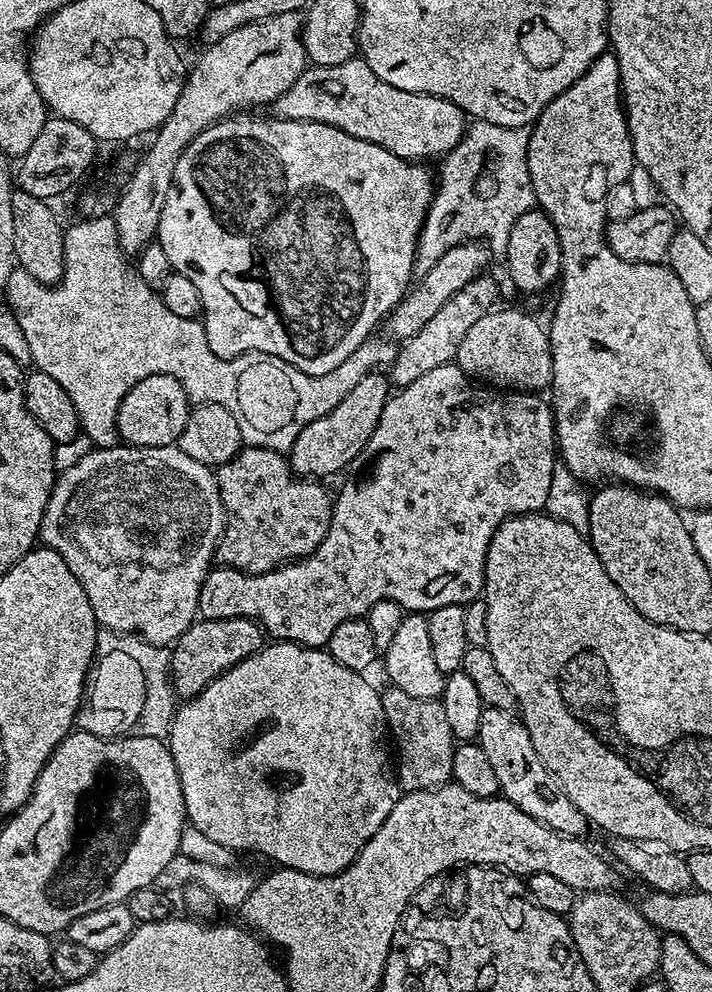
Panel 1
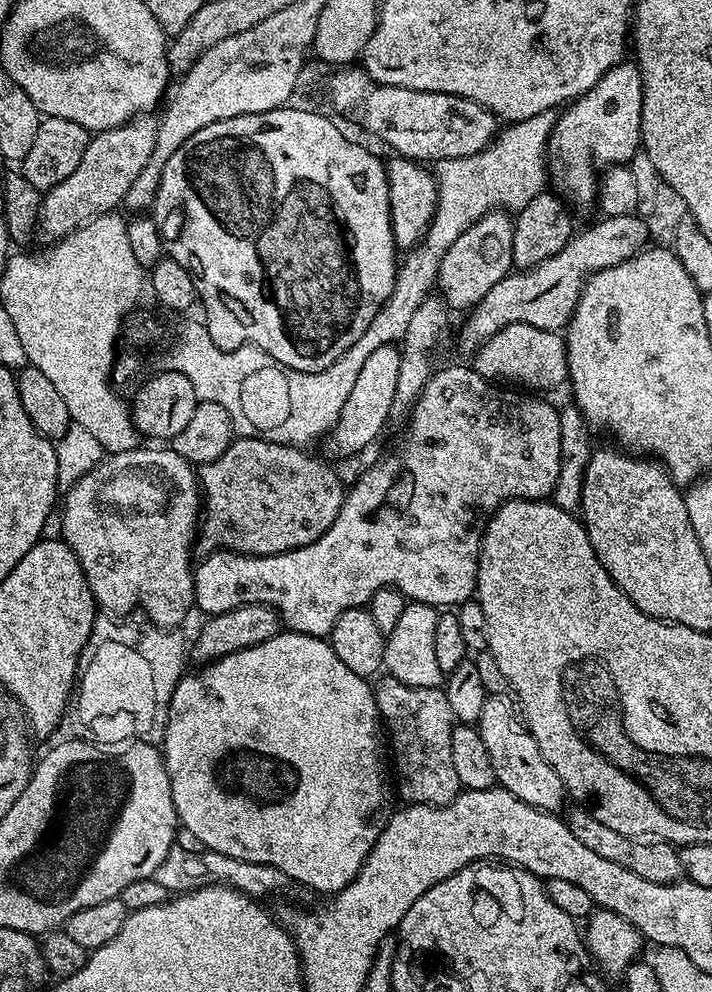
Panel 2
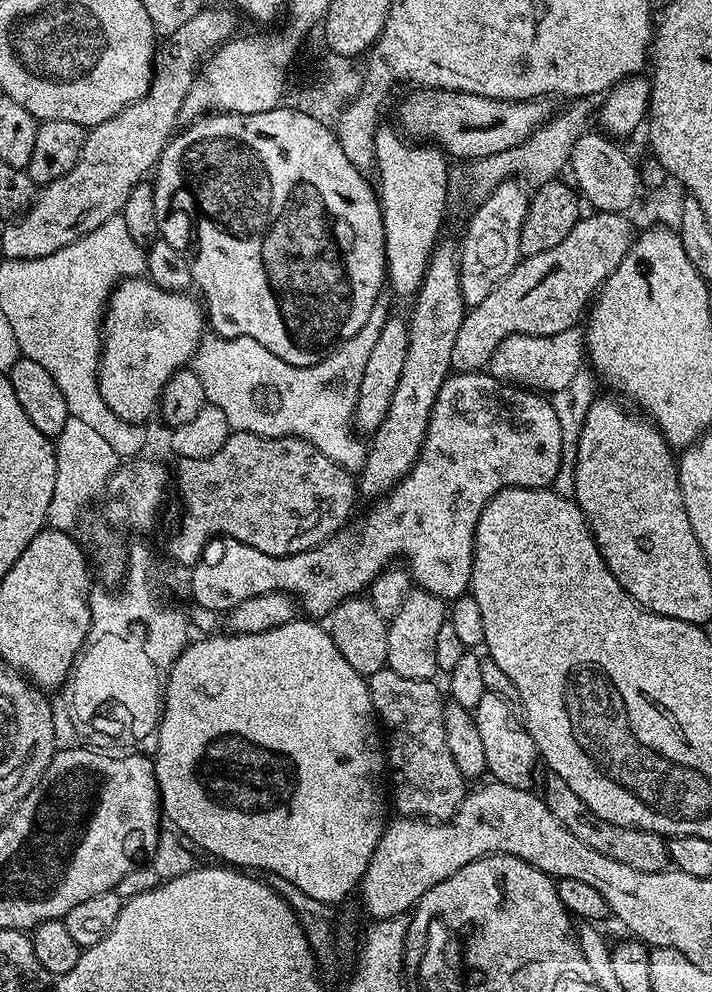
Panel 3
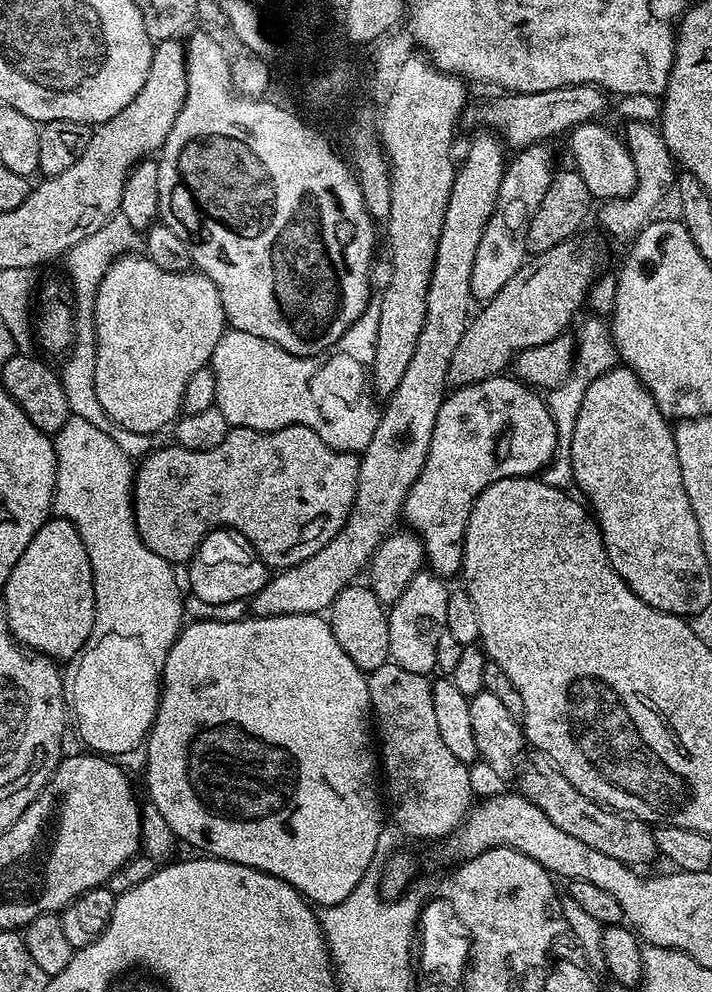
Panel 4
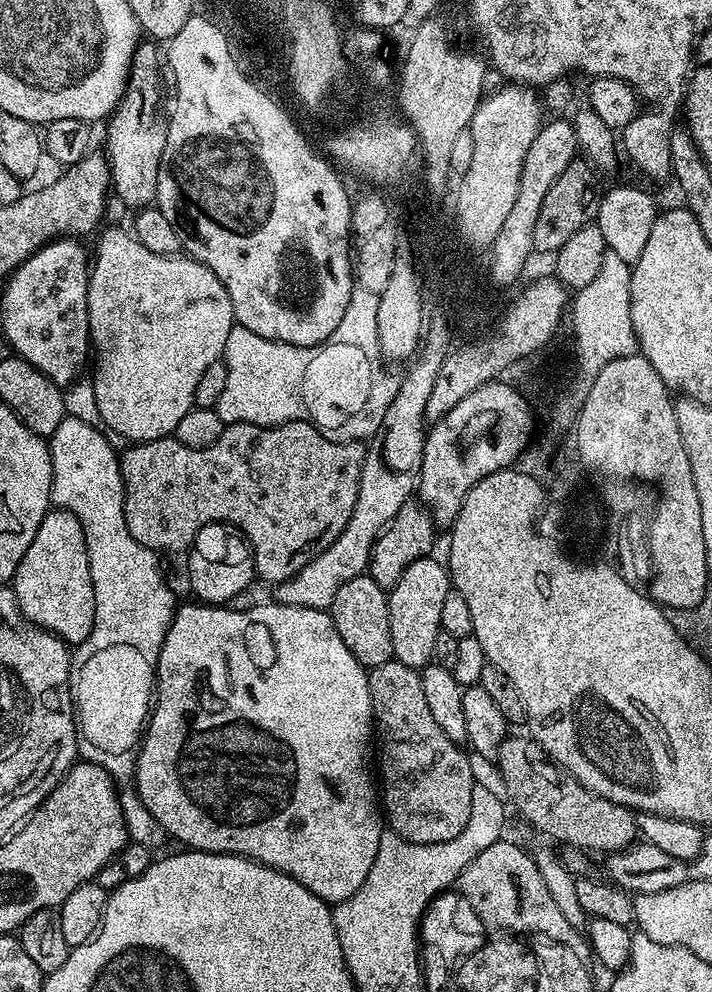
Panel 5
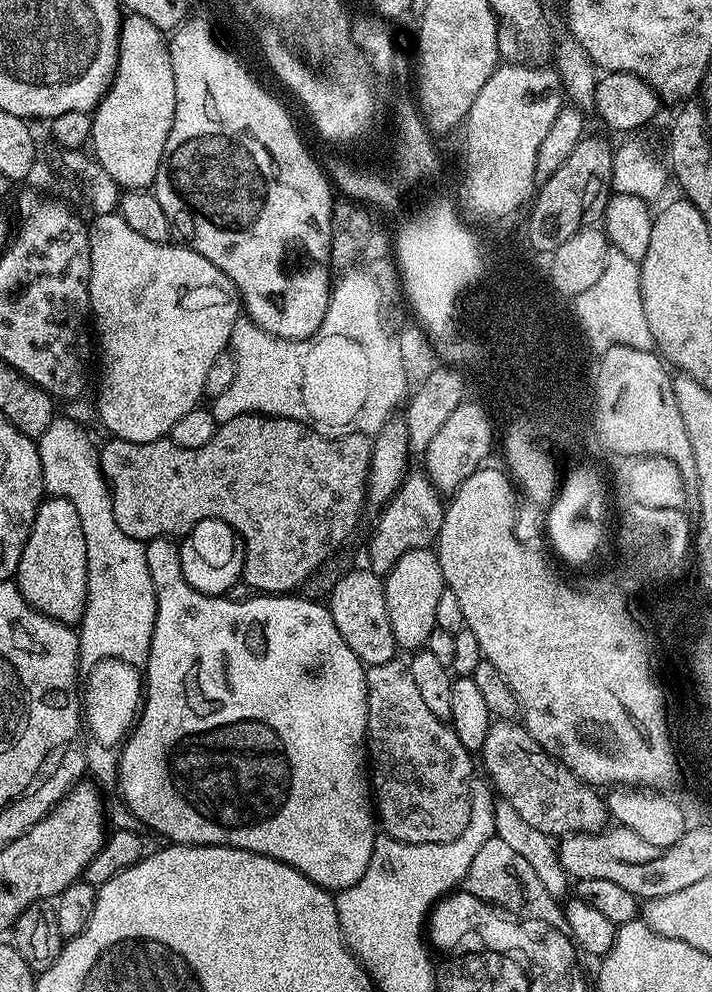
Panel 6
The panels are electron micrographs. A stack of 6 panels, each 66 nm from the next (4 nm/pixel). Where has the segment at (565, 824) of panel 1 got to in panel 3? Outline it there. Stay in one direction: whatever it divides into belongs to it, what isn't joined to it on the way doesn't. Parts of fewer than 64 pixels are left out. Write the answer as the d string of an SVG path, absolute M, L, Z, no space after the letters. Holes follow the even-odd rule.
M485 692L482 702L478 702L474 710L478 731L486 750L486 766L495 783L531 789L532 779L536 776L536 764L538 765L536 743L534 738L530 738L521 717L512 712L515 712L513 705L498 698L498 694L493 692Z

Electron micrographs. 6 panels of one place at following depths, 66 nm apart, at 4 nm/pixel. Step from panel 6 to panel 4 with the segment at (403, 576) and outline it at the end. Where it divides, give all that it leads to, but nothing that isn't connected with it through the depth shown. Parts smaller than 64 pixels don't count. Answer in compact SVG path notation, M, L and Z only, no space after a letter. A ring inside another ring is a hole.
M421 570L414 574L410 586L387 609L388 629L390 630L391 663L402 666L402 670L410 670L410 674L428 676L437 671L438 638L442 638L446 626L446 602L449 585L445 577L437 576L431 570Z

